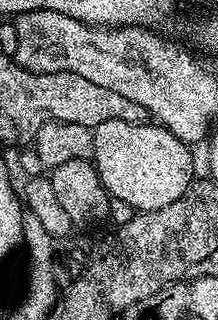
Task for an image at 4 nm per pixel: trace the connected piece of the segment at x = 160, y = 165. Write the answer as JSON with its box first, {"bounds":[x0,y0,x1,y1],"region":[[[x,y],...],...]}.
{"bounds":[91,120,194,212],"region":[[[106,120],[106,124],[98,124],[92,130],[94,148],[91,161],[96,167],[101,184],[104,185],[109,195],[118,203],[125,202],[136,212],[166,208],[166,204],[174,204],[178,196],[188,191],[194,181],[192,175],[192,154],[189,143],[178,140],[174,132],[166,127],[147,122],[127,122],[126,120]]]}

